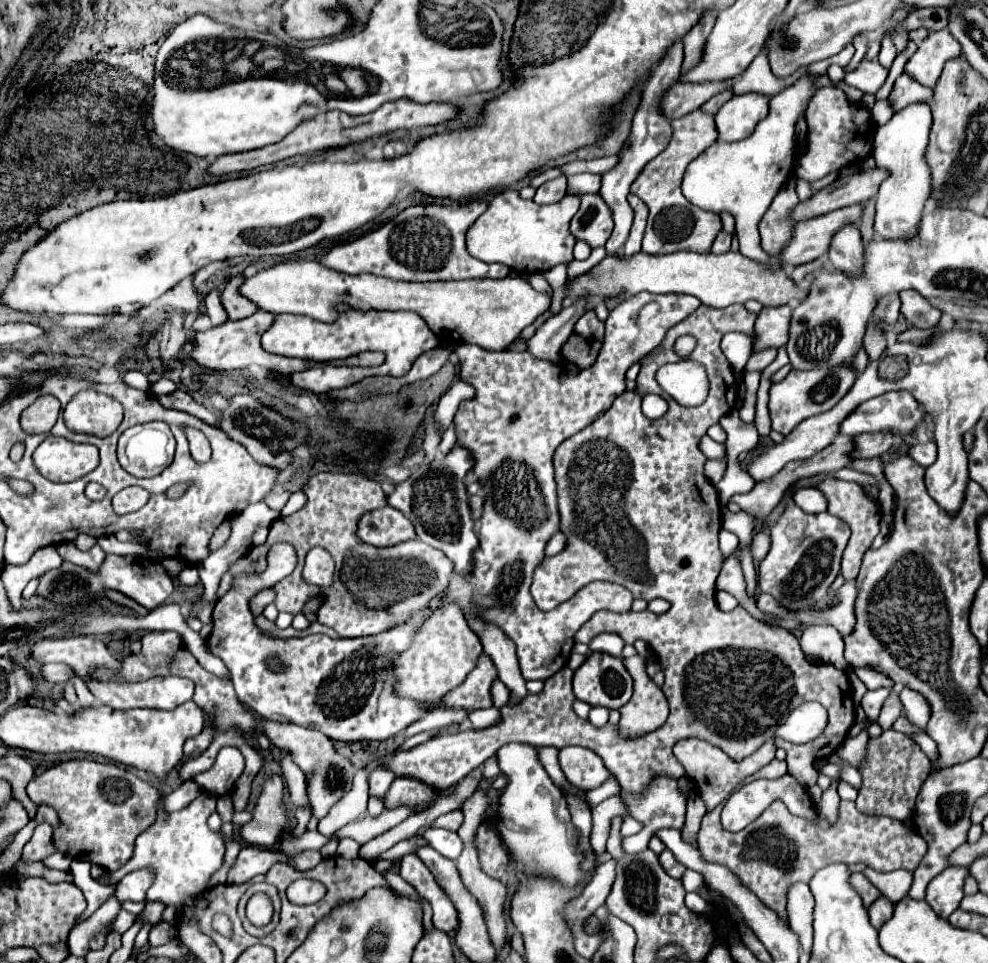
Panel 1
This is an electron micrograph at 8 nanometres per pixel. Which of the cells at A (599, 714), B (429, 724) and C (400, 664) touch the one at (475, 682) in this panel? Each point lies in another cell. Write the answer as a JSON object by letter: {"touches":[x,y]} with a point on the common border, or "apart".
{"A":"apart","B":{"touches":[454,708]},"C":{"touches":[464,679]}}

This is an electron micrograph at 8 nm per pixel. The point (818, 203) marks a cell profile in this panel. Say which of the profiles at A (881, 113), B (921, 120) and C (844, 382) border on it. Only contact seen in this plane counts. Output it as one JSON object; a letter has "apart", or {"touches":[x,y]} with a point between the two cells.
{"A":"apart","B":{"touches":[882,179]},"C":"apart"}

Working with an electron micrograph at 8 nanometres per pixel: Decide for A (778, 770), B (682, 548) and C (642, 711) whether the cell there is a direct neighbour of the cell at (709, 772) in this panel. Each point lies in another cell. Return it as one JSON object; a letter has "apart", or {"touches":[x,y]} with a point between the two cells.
{"A":{"touches":[764,766]},"B":{"touches":[718,748]},"C":"apart"}

